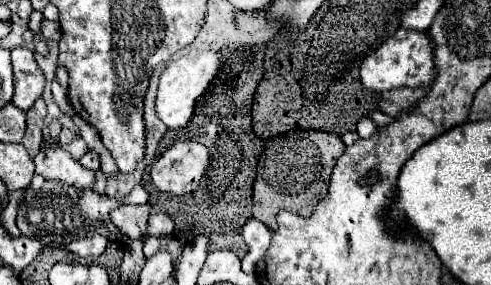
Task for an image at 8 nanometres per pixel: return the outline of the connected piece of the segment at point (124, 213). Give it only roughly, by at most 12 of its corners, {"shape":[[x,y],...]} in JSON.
{"shape":[[121,205],[109,217],[121,235],[139,239],[149,205]]}

